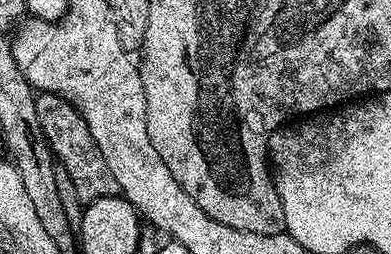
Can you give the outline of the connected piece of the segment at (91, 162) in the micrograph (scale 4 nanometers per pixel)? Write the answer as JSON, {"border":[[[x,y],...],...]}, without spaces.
{"border":[[[38,92],[35,96],[35,115],[39,115],[39,127],[49,150],[58,166],[67,171],[68,178],[83,203],[120,194],[119,183],[115,183],[115,175],[111,175],[111,167],[107,167],[107,159],[103,159],[103,151],[99,151],[87,123],[79,119],[77,110],[65,98],[58,93]]]}

